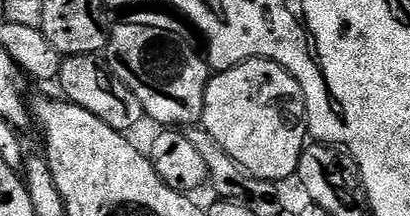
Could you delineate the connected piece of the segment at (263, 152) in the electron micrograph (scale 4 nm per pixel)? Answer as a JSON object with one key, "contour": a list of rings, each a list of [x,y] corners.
{"contour":[[[245,60],[223,72],[214,72],[206,84],[200,124],[232,158],[236,158],[245,172],[271,182],[281,182],[295,175],[301,154],[308,145],[304,90],[300,90],[300,82],[275,60]]]}

